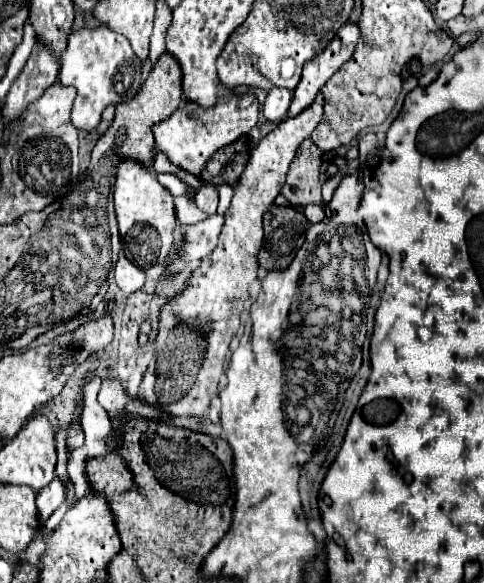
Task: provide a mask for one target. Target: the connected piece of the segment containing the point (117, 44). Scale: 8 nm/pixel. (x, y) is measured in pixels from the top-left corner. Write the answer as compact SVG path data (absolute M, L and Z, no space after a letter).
M82 27L68 37L66 53L60 57L58 81L62 85L72 85L78 91L72 109L72 125L80 131L94 131L108 105L130 101L138 93L142 83L142 63L132 53L124 35L104 27Z

